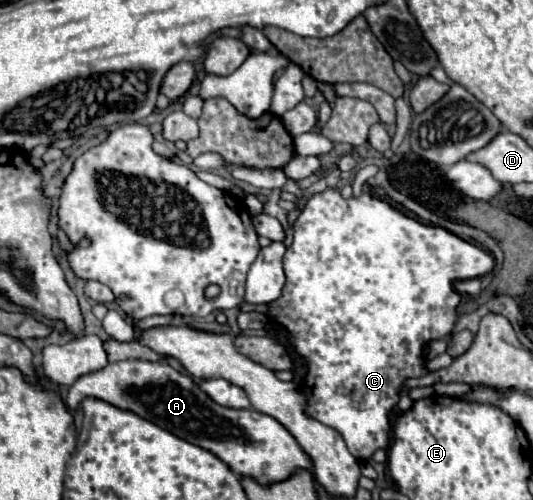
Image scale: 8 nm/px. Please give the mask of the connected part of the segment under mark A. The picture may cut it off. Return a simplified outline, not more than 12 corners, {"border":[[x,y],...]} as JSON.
{"border":[[107,363],[85,397],[215,453],[237,477],[283,481],[311,459],[279,421],[215,403],[167,363]]}

